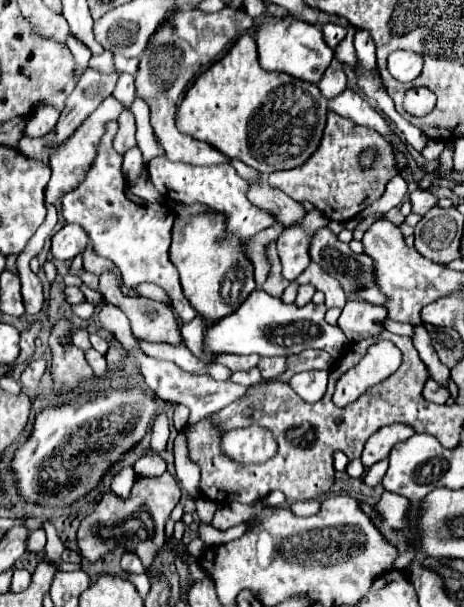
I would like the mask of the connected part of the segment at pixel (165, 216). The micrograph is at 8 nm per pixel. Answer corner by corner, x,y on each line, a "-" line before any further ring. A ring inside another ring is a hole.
109,121
103,141
99,141
99,153
95,155
95,165
91,165
85,181
79,183
77,189
63,195
63,219
65,223
81,225
87,231
96,254
115,263
126,287
133,289
137,283
143,281
163,287
171,299
171,309
179,315
183,323
189,323
195,319
197,313
195,309
191,309
189,301
185,299
179,283
179,273
175,265
169,261
171,227
175,215
161,203
151,205
141,199
139,203
133,199
121,173
123,157
111,145
115,133
117,133
117,121

